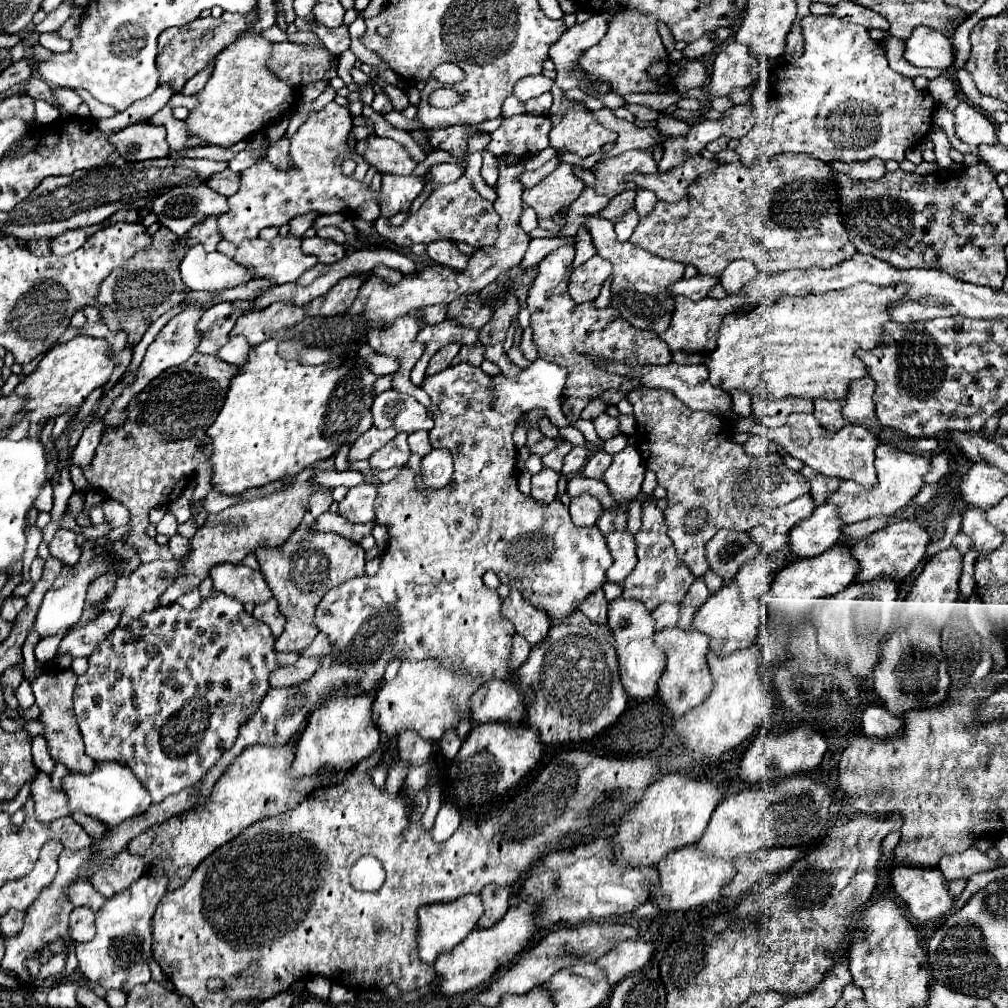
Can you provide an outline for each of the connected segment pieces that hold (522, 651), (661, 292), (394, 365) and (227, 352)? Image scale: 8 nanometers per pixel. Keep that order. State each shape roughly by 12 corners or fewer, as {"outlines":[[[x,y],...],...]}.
{"outlines":[[[520,634],[514,636],[512,662],[518,668],[532,646]],[[582,216],[612,262],[610,306],[634,328],[664,332],[668,284],[684,264],[618,242],[610,220]],[[366,343],[358,354],[378,376],[399,368],[395,358],[372,352]],[[232,338],[216,352],[224,362],[240,366],[250,346],[244,338]]]}

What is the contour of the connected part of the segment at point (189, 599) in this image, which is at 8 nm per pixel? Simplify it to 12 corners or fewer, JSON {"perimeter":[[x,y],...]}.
{"perimeter":[[200,592],[182,594],[178,604],[194,610],[200,604]]}

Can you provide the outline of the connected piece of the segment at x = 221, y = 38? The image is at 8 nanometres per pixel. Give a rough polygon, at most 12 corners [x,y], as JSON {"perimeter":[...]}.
{"perimeter":[[224,12],[164,30],[160,84],[182,86],[254,24]]}

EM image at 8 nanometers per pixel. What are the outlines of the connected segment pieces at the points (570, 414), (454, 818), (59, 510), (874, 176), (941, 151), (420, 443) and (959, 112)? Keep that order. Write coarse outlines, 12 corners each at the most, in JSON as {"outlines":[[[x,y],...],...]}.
{"outlines":[[[562,398],[566,418],[580,418],[590,400]],[[442,800],[434,828],[436,842],[446,842],[460,826],[460,810]],[[68,468],[58,478],[54,488],[52,520],[64,518],[72,486]],[[880,158],[834,168],[856,180],[878,180],[886,174]],[[932,128],[936,162],[940,168],[950,168],[952,146],[944,130]],[[426,430],[410,434],[414,454],[426,456],[432,450]],[[974,106],[954,110],[956,136],[966,144],[996,144],[998,130]]]}

